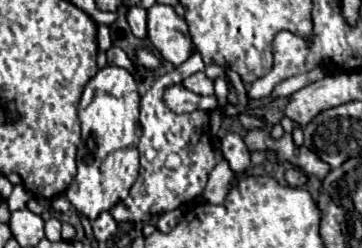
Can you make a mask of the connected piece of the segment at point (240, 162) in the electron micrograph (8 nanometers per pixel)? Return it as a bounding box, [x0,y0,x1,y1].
[222,133,250,173]

